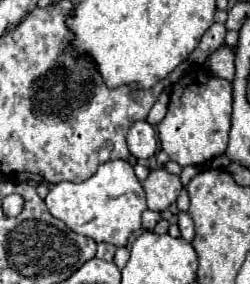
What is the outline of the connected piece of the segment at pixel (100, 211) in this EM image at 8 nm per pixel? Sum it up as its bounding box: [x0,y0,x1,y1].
[44,161,146,247]

